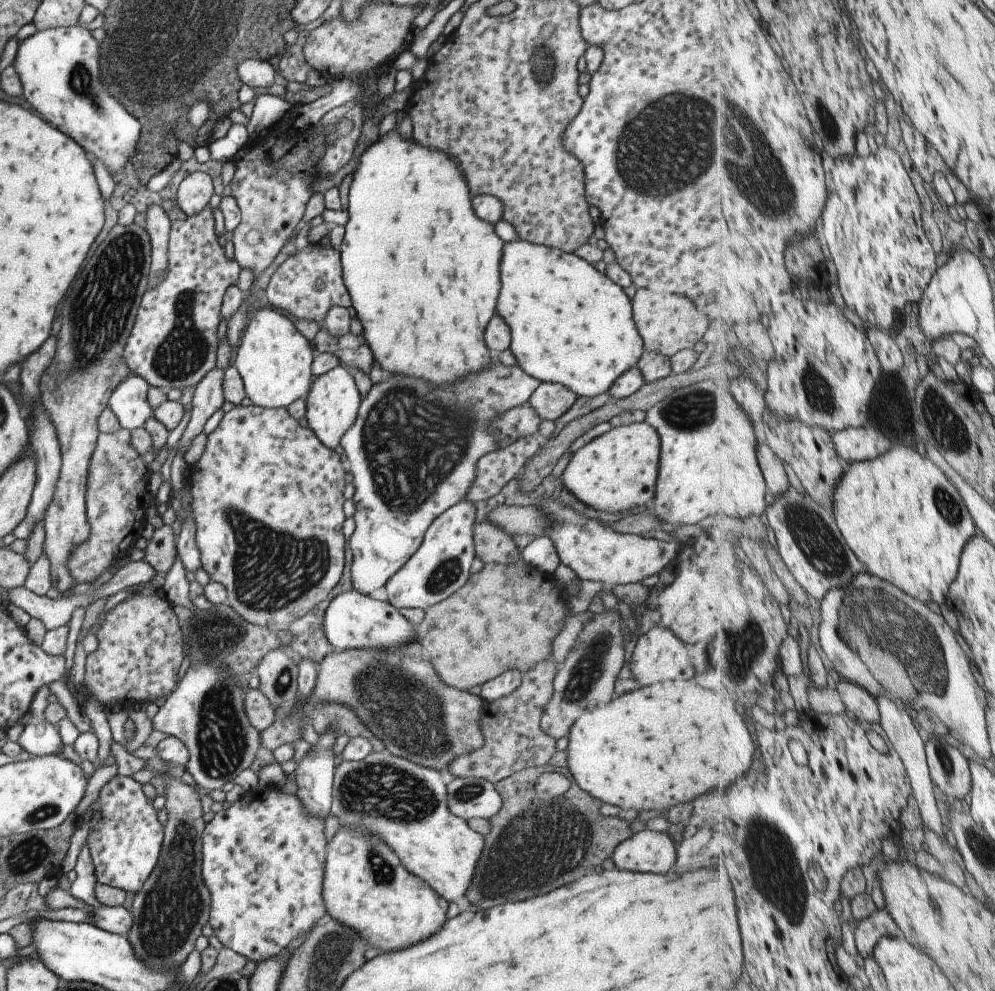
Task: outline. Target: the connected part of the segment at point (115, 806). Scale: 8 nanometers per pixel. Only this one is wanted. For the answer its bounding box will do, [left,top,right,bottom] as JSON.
[88,774,164,893]

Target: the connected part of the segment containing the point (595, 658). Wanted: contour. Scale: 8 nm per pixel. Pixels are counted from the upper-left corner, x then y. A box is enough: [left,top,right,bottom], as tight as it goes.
[540,610,624,740]

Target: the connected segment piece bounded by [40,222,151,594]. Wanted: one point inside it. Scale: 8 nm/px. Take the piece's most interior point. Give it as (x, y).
(97, 317)

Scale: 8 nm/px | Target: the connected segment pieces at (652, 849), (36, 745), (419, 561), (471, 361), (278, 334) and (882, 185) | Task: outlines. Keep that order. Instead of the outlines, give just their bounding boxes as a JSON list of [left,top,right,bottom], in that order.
[[612,825,676,874],[17,685,66,756],[385,500,476,608],[341,125,506,386],[236,308,316,409],[821,141,938,330]]

